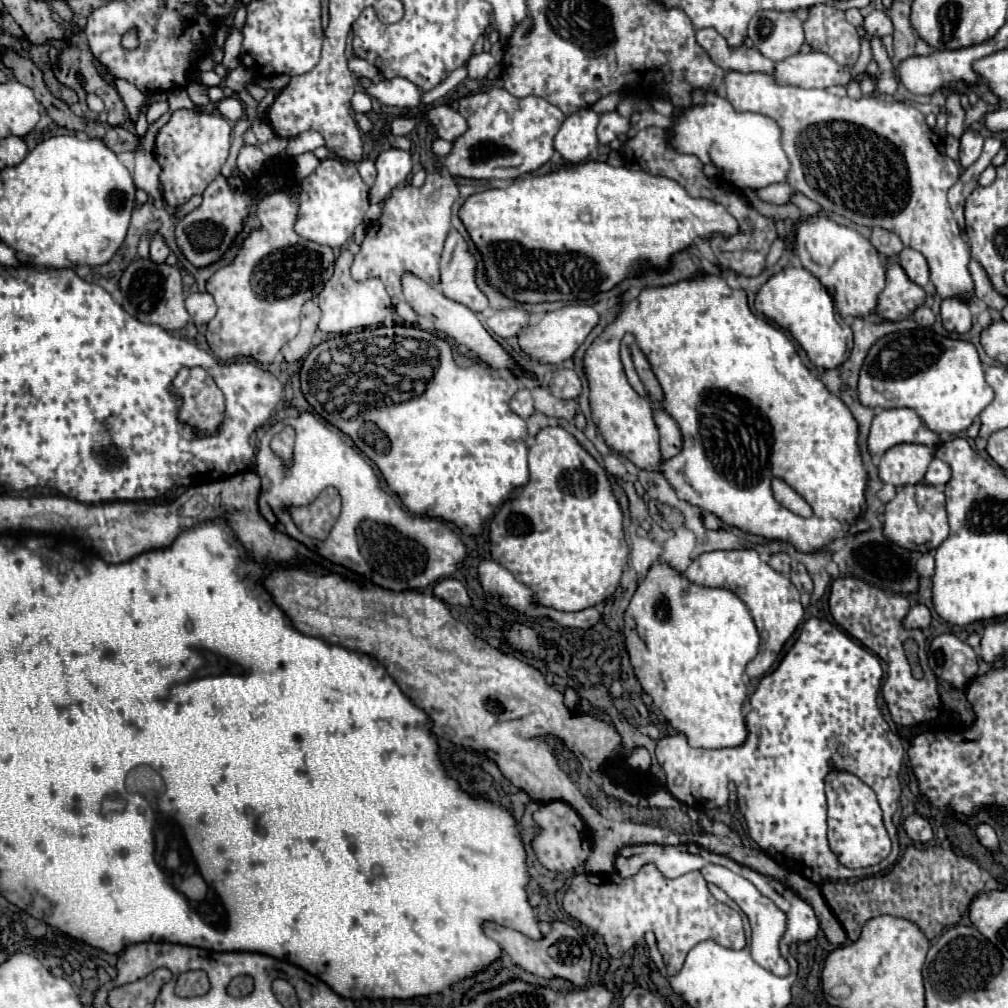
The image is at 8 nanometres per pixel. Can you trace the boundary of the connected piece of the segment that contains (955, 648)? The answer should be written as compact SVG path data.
M941 634L929 644L929 666L937 678L965 688L977 674L977 654L955 634Z

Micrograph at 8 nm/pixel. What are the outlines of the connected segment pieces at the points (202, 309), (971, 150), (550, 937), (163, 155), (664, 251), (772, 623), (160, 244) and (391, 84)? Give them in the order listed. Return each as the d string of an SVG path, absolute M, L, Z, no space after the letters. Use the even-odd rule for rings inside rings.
M209 292L189 294L185 300L185 308L187 308L187 312L195 324L207 324L217 312L217 306L215 306L213 296Z
M967 130L961 138L961 154L959 154L959 164L963 168L969 168L981 154L983 148L983 138L979 132L971 132Z
M559 920L551 922L551 932L545 934L539 940L533 940L517 930L499 926L495 922L483 922L483 932L493 938L503 952L507 952L511 956L511 960L521 966L523 970L537 974L541 978L565 978L569 982L573 982L575 986L585 986L589 980L589 970L591 970L591 952L587 948L587 944L583 942L583 938L577 934L577 930L569 924L563 924Z
M199 108L175 110L169 122L157 132L155 138L155 160L161 166L161 190L163 200L169 208L185 204L191 196L201 194L209 182L221 174L231 148L231 126L221 114L211 114Z
M605 162L567 164L549 174L515 178L505 188L471 194L459 208L459 218L481 252L487 282L503 296L525 304L589 300L633 276L641 262L649 260L655 268L667 270L669 258L693 244L695 236L711 238L713 234L731 236L739 232L737 220L721 204L691 198L671 178Z
M723 550L701 554L689 564L683 576L687 576L687 580L691 580L693 584L727 588L735 592L735 596L739 596L739 600L743 600L749 608L761 636L759 652L745 670L749 678L757 678L771 668L771 664L779 656L779 650L803 620L803 606L797 588L783 574L775 572L767 562L763 562L755 550Z
M155 234L153 240L151 240L151 254L149 254L149 258L155 260L155 264L163 264L167 256L169 256L169 248L167 248L165 240L159 234Z
M403 78L381 80L373 84L369 80L359 80L359 86L373 98L377 98L385 106L399 106L399 108L417 108L421 106L421 96L425 94L417 84Z

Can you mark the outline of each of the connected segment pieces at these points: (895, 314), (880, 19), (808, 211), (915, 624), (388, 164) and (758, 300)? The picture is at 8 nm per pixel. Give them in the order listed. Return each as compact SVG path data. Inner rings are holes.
M891 256L891 260L887 260L885 264L885 288L879 294L875 316L887 322L905 320L923 302L925 302L925 290L915 282L911 282L899 264L899 258Z
M873 10L865 22L863 22L863 28L865 28L865 38L871 40L871 38L883 38L887 34L893 32L893 24L891 24L891 18L885 10Z
M795 194L795 196L793 196L793 204L797 204L799 210L801 210L805 216L817 216L817 214L821 212L819 204L815 204L813 200L809 200L809 198L803 196L803 194Z
M923 604L913 606L913 608L909 610L909 614L905 616L905 620L903 620L903 626L905 626L905 628L919 628L919 630L923 630L923 628L927 628L929 624L931 624L931 612L929 612L929 608L923 606Z
M389 148L379 152L375 158L375 168L377 168L377 180L369 192L371 202L381 202L389 196L393 188L403 184L409 174L411 174L411 154L405 150Z
M789 266L773 274L759 288L755 296L755 308L781 328L787 328L817 368L837 368L847 358L847 344L853 332L839 316L825 286L821 286L821 282L809 270L801 266Z

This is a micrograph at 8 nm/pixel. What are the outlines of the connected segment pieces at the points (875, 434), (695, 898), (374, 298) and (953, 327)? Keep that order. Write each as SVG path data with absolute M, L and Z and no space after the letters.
M909 408L881 410L875 414L867 438L867 450L871 456L883 456L891 446L901 442L915 442L925 446L939 446L941 438L927 430L921 418Z
M645 864L635 876L619 882L601 882L599 874L597 882L591 882L591 876L577 874L565 892L563 908L567 914L591 926L603 936L611 958L621 958L645 936L647 930L653 930L669 976L677 974L685 962L687 952L707 938L713 938L721 946L733 950L741 950L745 946L741 916L711 896L701 872L687 872L675 880L667 880L655 868L655 864Z
M343 250L335 262L335 272L333 272L331 280L327 280L327 284L323 286L323 290L319 294L319 308L323 312L319 330L325 334L347 334L353 328L377 326L385 320L385 316L389 312L393 312L393 304L391 304L391 298L389 298L383 282L379 278L355 282L349 274L351 262L353 262L353 254L349 250Z
M949 298L941 302L941 322L943 328L950 333L964 334L971 330L971 312L969 304L957 298Z

